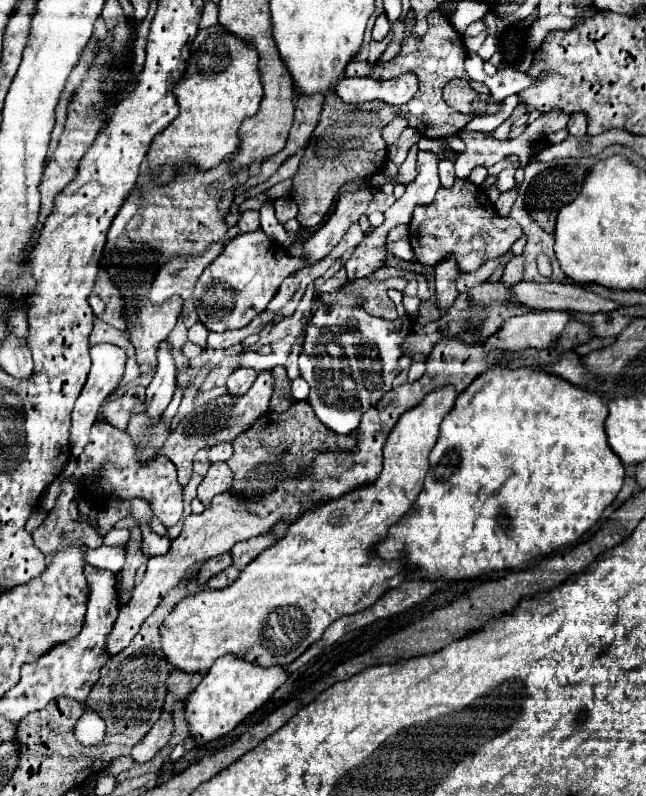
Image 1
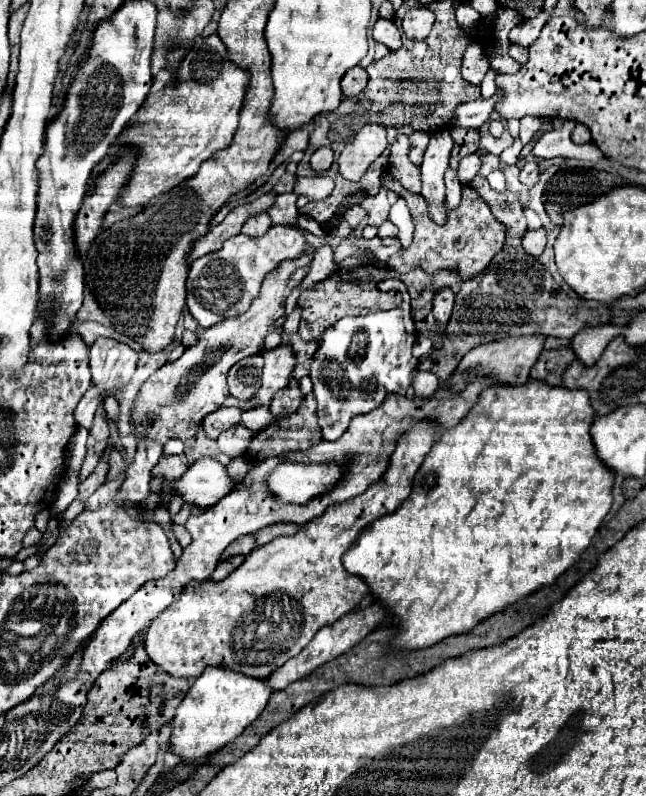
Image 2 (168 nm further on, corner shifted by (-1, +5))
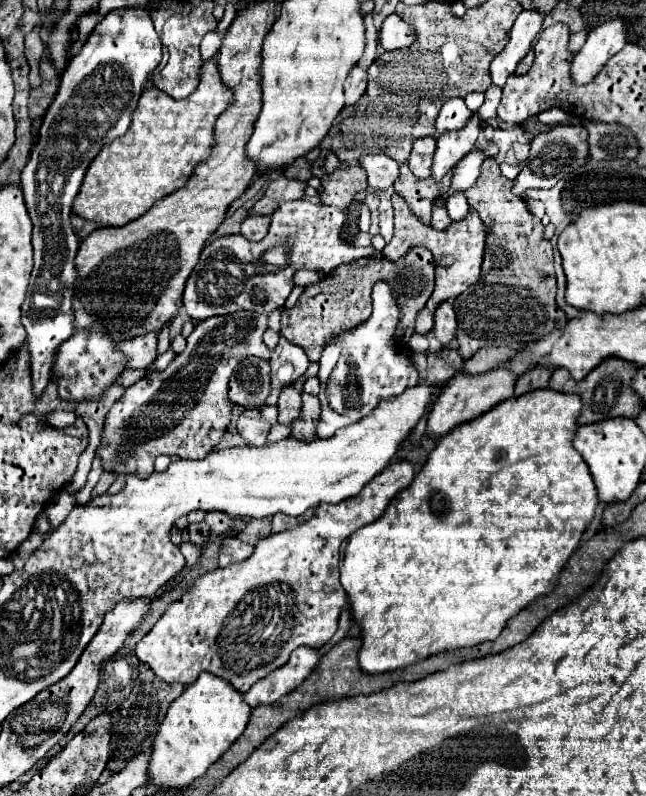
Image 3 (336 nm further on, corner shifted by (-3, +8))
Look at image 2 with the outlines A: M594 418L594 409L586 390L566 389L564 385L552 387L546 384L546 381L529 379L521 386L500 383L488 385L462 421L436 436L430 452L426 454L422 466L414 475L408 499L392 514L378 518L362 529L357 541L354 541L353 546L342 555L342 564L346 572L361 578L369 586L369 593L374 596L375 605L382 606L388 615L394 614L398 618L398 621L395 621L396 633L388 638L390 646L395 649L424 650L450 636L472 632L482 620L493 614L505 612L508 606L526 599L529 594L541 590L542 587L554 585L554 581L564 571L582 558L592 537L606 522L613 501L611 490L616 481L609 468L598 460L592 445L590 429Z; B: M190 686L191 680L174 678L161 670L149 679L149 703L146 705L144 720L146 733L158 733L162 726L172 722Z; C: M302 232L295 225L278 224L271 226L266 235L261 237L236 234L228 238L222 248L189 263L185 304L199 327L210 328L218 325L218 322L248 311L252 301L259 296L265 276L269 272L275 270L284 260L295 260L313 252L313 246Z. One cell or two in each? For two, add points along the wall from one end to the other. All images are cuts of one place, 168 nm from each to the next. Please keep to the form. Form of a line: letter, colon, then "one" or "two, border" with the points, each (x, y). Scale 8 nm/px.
A: one
B: one
C: one

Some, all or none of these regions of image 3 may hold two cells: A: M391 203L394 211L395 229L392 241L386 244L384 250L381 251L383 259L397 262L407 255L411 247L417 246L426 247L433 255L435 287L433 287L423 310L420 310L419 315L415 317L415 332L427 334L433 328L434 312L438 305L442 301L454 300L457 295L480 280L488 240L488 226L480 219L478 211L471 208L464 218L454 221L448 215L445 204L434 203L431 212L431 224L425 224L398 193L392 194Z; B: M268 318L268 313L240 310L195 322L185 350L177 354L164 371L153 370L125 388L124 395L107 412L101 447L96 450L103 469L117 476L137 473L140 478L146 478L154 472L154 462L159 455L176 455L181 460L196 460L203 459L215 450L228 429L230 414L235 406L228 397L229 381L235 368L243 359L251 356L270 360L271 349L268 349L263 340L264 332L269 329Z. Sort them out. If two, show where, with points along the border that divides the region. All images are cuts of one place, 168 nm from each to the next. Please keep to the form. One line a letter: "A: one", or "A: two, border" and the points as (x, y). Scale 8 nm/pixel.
A: two, border (453, 220), (441, 229), (430, 226)
B: one

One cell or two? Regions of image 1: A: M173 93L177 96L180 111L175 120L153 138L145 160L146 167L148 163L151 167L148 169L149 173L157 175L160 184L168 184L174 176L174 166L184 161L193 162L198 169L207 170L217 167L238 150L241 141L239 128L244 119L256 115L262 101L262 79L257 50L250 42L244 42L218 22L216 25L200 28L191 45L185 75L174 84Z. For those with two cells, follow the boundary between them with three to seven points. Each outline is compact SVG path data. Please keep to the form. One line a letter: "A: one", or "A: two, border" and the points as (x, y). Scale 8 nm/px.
A: one

